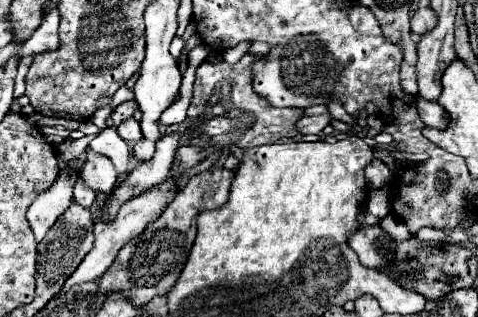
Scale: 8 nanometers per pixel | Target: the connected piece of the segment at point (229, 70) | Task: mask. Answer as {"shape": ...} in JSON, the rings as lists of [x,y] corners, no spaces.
{"shape":[[[245,55],[239,63],[229,65],[225,61],[211,65],[201,63],[195,73],[193,99],[189,105],[187,119],[181,125],[169,127],[175,131],[187,129],[181,145],[175,155],[175,165],[191,167],[205,159],[207,155],[223,149],[225,145],[233,145],[233,133],[237,131],[239,147],[259,147],[267,143],[277,143],[281,137],[295,137],[295,123],[301,117],[303,109],[275,109],[265,103],[251,85],[251,55]]]}

